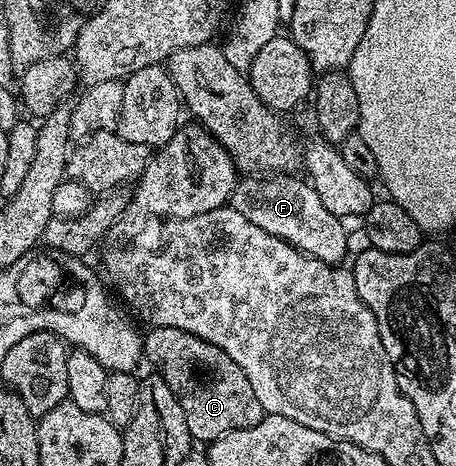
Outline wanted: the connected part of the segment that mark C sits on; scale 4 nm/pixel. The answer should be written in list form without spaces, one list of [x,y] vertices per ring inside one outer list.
[[[149,327],[143,335],[143,355],[146,360],[158,363],[159,373],[171,385],[171,393],[183,405],[183,417],[187,417],[187,429],[190,440],[197,439],[202,445],[208,445],[214,439],[223,437],[232,431],[247,429],[251,425],[259,425],[267,412],[263,405],[259,405],[259,397],[255,397],[255,389],[251,389],[251,381],[247,381],[247,373],[223,353],[211,341],[203,341],[203,337],[195,337],[195,333],[187,333],[183,329],[171,329],[170,327]]]

